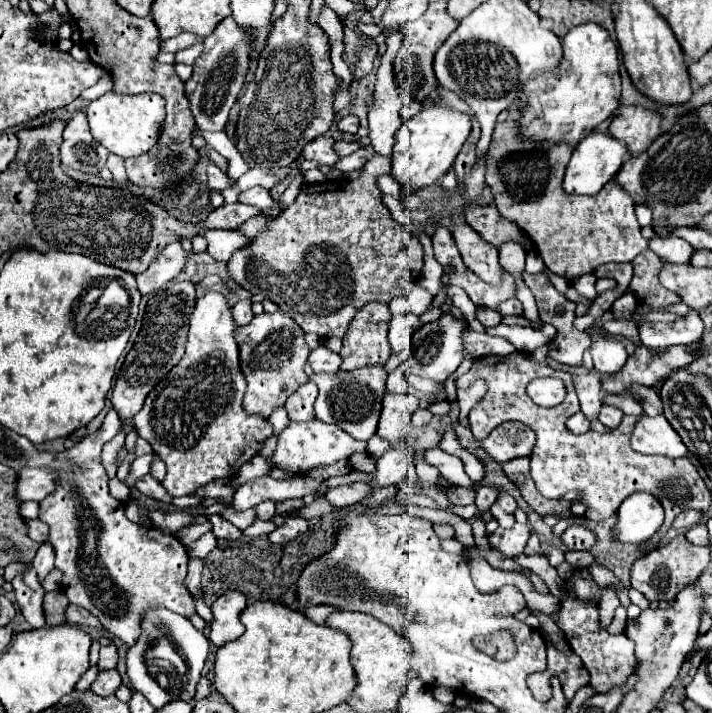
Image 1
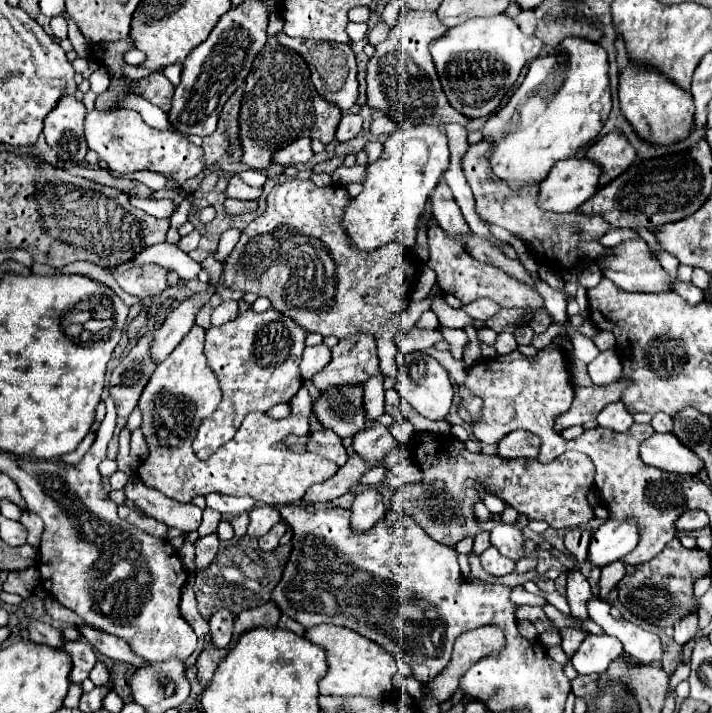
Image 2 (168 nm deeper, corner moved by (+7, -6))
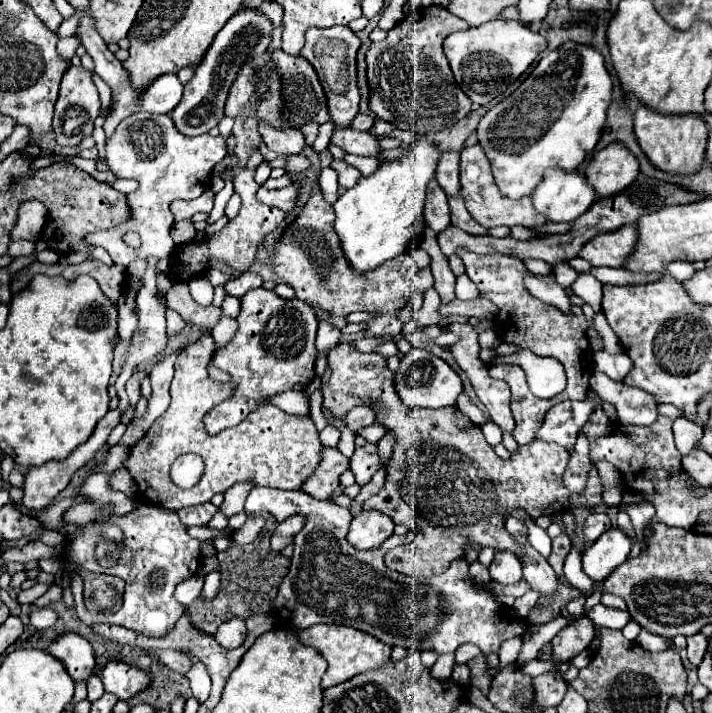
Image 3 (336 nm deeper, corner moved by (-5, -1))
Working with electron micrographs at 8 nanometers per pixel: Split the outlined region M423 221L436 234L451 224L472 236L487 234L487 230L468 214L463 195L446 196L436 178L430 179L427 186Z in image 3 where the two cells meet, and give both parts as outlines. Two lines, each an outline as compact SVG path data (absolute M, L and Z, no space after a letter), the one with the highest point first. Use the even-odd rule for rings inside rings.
M436 178L430 179L425 195L423 221L436 234L451 225L450 207L445 191Z
M457 194L447 196L448 206L450 207L451 224L455 227L459 227L466 233L472 236L485 236L487 230L480 226L471 215L468 214L468 210L465 207L465 201L463 195Z

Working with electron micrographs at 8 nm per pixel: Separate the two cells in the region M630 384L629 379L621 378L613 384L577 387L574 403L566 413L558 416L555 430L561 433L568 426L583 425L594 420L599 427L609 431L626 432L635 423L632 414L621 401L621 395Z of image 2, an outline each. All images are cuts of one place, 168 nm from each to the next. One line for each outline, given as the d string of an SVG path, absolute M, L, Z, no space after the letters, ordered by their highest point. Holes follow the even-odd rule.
M621 378L620 381L613 384L577 387L574 403L566 413L558 416L555 422L555 430L561 433L561 430L568 428L568 426L583 425L589 420L595 421L601 408L621 401L621 395L630 384L629 379Z
M622 401L601 408L600 413L596 415L595 421L597 421L599 427L616 433L626 432L631 428L631 424L635 423L632 414L628 412Z

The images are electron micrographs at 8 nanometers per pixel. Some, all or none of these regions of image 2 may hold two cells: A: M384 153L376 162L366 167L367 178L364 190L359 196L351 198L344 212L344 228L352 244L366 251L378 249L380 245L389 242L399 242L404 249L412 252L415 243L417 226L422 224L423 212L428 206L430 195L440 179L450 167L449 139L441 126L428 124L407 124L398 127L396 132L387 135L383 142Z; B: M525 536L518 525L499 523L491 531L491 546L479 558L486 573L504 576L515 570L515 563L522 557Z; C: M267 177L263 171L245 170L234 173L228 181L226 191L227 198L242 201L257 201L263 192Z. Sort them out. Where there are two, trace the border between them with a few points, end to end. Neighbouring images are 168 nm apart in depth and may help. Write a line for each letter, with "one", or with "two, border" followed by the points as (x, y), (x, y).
A: one
B: two, border (491, 545), (503, 555), (514, 563)
C: two, border (239, 174), (247, 184), (261, 187)

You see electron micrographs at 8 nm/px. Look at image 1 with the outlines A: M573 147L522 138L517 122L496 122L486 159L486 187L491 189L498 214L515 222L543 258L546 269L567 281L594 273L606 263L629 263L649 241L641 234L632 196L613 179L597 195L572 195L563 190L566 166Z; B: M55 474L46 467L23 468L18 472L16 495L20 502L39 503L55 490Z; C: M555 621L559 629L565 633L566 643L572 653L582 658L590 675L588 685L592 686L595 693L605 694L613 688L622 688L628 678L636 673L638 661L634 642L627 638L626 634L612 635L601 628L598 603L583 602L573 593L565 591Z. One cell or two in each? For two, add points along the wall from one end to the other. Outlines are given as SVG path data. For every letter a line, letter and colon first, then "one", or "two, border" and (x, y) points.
A: one
B: one
C: one

